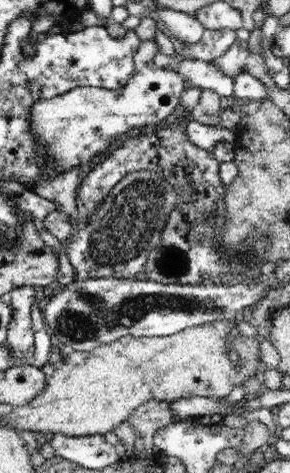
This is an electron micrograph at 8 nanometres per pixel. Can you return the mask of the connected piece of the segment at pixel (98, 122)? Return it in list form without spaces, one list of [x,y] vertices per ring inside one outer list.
[[[136,66],[137,72],[125,86],[115,90],[105,87],[81,87],[53,98],[37,99],[28,108],[28,130],[35,139],[35,153],[40,158],[42,174],[61,176],[87,164],[93,156],[103,156],[113,142],[133,128],[157,126],[176,108],[185,80],[177,71],[163,67]]]

